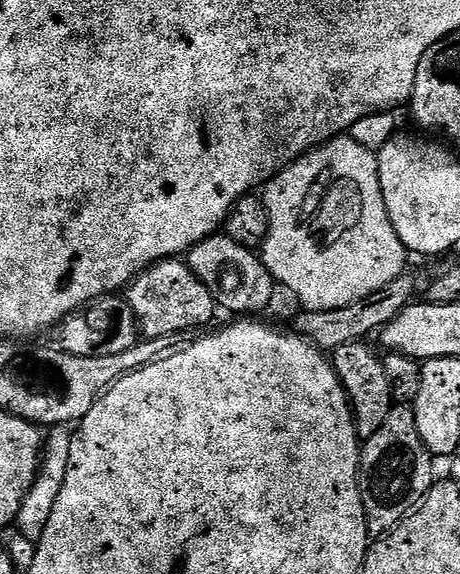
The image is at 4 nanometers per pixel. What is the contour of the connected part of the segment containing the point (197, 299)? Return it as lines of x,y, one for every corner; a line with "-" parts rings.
183,259
159,260
133,279
126,289
130,310
134,310
140,336
153,340
163,336
176,336
191,328
200,328
212,320
218,305
210,290
188,269

